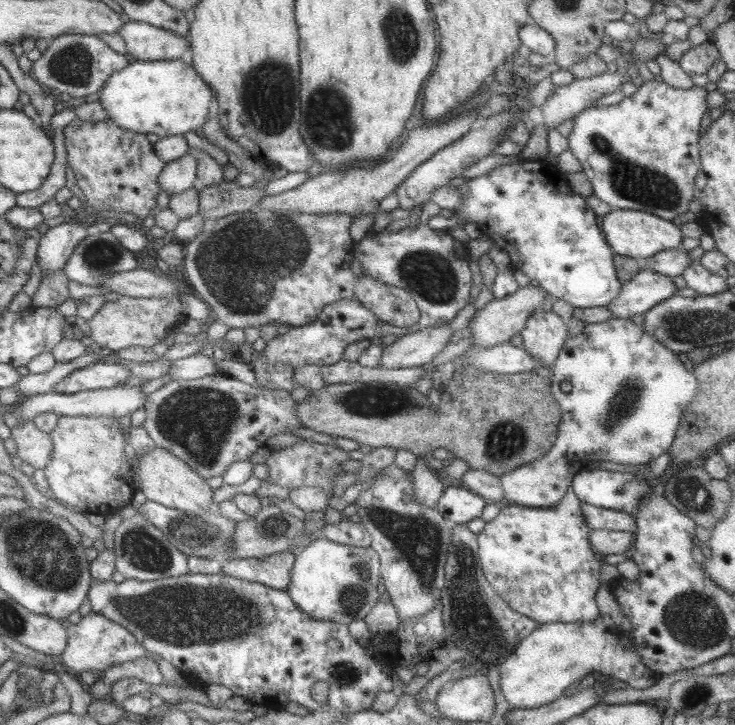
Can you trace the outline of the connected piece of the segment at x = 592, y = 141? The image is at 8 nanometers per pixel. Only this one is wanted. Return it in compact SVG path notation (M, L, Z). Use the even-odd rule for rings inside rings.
M644 81L630 96L624 96L621 102L611 105L592 105L589 108L585 108L579 111L572 119L572 131L566 138L568 140L568 149L571 154L580 162L582 171L585 173L587 180L592 186L592 193L601 202L605 202L611 208L617 208L620 210L637 210L648 214L653 214L655 217L663 218L665 221L672 222L675 217L685 214L689 208L689 202L691 202L694 193L695 177L700 169L700 156L699 156L699 143L698 138L701 128L699 122L701 122L701 116L707 114L707 102L705 96L707 91L704 87L693 85L687 90L681 90L674 86L669 86L663 81Z

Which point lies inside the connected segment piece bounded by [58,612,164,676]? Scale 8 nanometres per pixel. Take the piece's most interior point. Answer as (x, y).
(96, 643)

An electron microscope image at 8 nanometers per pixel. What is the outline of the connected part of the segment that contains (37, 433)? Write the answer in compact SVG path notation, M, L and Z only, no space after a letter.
M33 420L12 429L11 438L17 445L16 459L32 465L36 471L44 470L52 460L55 446L52 435L41 430Z

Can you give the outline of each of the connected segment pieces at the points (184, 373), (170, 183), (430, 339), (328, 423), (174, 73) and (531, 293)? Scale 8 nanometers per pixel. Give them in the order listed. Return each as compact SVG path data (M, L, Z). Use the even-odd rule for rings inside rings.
M196 354L188 358L175 360L168 365L168 375L174 379L198 379L207 375L217 375L221 373L220 362Z
M189 153L176 161L169 162L159 176L162 189L172 196L198 185L197 165L197 159Z
M445 323L397 336L393 343L383 349L377 367L412 368L431 363L451 340L452 333L448 323Z
M473 367L456 368L439 398L437 410L433 411L429 409L427 396L423 397L415 386L397 386L394 382L378 383L364 379L310 391L297 403L297 414L305 427L331 437L349 438L372 449L390 446L396 450L409 450L415 456L425 458L430 457L432 448L444 448L456 458L464 460L469 469L484 470L498 477L543 456L556 439L561 411L550 394L549 378L539 377L534 372L495 374Z
M187 59L165 61L132 60L127 68L113 73L111 78L100 90L100 103L108 112L109 119L114 120L125 130L133 130L143 134L157 134L159 137L187 134L202 127L212 111L216 111L216 90L205 82L197 72L193 62Z
M529 285L524 288L519 287L516 292L505 298L493 299L485 303L483 308L475 310L473 320L470 322L473 338L471 345L479 345L479 348L489 348L494 344L508 341L513 334L520 332L525 326L529 315L541 307L543 300L547 299L547 296L545 290L541 290L539 286L533 288L533 286Z

